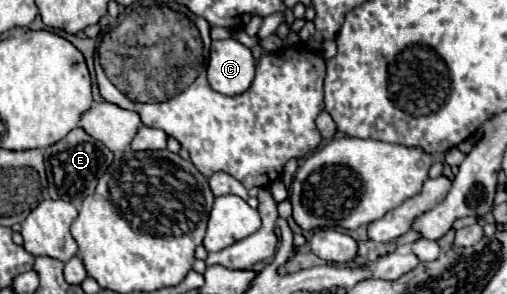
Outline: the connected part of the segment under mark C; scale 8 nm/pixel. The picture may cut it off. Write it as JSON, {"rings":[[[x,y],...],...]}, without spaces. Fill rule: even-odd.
{"rings":[[[235,38],[213,40],[207,78],[209,84],[221,94],[243,94],[255,78],[255,58],[251,50]]]}

